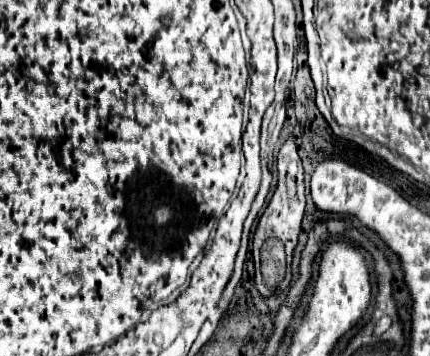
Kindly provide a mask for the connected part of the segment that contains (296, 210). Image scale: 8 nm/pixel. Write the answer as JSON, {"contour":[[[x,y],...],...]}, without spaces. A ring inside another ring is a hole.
{"contour":[[[289,137],[285,143],[283,143],[283,147],[281,147],[281,151],[279,151],[279,155],[277,155],[277,187],[275,187],[275,193],[273,193],[273,197],[271,197],[271,201],[269,201],[269,205],[267,205],[267,209],[265,209],[265,213],[261,215],[261,219],[259,219],[259,223],[257,223],[257,229],[255,229],[255,235],[253,235],[253,257],[255,257],[255,269],[257,269],[257,275],[255,275],[255,285],[257,285],[257,289],[259,289],[259,293],[261,295],[271,295],[273,291],[265,285],[265,281],[263,281],[263,277],[259,275],[259,249],[261,249],[261,245],[263,245],[263,241],[267,239],[267,237],[271,237],[271,235],[277,235],[283,243],[285,243],[285,251],[289,253],[289,257],[291,257],[291,253],[293,253],[293,249],[295,249],[295,245],[297,245],[297,237],[299,237],[299,231],[301,231],[301,219],[303,219],[303,213],[305,213],[305,183],[303,183],[303,165],[301,165],[301,159],[299,159],[299,155],[297,155],[297,145],[295,145],[295,141],[293,141],[293,137]]]}

